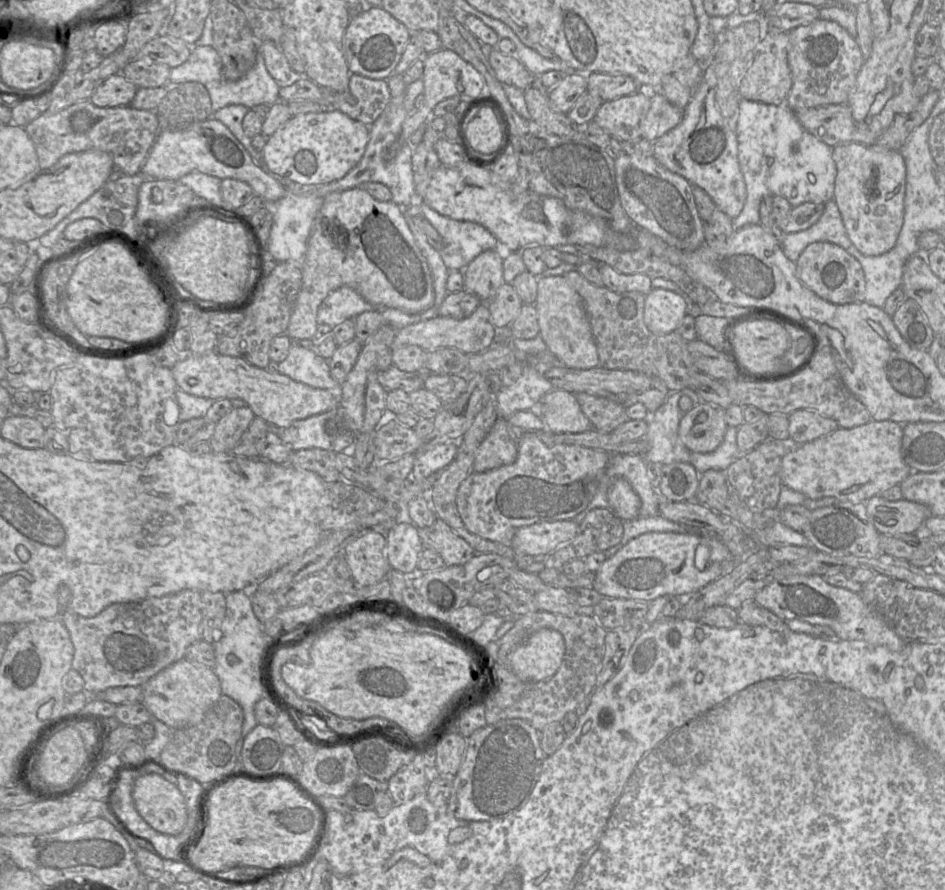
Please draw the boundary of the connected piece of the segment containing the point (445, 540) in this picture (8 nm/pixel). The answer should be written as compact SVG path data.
M438 517L431 526L417 530L424 548L437 552L445 566L465 564L475 555L474 549Z

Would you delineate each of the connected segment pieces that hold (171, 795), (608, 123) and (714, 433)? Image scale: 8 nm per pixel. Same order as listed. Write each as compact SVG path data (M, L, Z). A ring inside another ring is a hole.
M156 773L138 777L133 784L132 798L143 820L154 830L178 835L187 821L187 806L178 787Z
M640 88L637 92L604 101L593 121L611 137L632 141L640 137L640 121L651 105L650 91Z
M702 402L681 419L679 438L692 452L709 453L723 441L727 424L725 409Z

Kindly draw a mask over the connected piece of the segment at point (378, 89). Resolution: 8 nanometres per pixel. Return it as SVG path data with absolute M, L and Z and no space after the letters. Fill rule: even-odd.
M352 73L345 92L321 87L325 109L336 109L353 120L370 126L384 111L391 95L387 80L371 79Z

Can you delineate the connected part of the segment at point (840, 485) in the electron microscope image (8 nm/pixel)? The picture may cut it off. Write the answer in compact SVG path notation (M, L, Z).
M871 420L850 429L834 432L798 446L782 457L782 485L818 500L834 497L842 502L866 503L894 485L900 485L912 470L901 453L903 425L885 420Z

